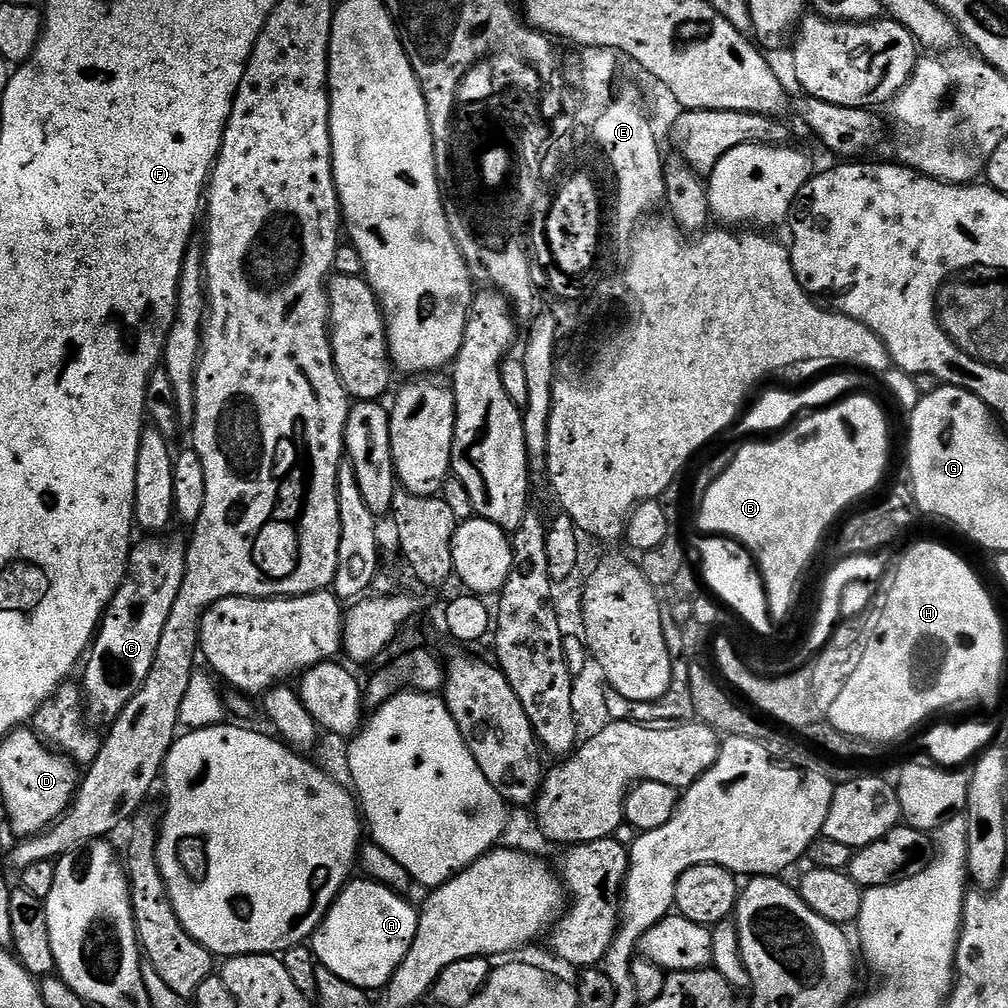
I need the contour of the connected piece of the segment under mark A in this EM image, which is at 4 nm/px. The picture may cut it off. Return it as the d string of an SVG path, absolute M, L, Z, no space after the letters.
M367 878L356 879L349 879L338 893L330 910L324 915L323 922L317 926L316 933L312 935L310 947L317 965L330 970L330 974L338 974L342 982L350 982L365 990L373 990L372 988L380 990L392 980L394 970L398 970L398 966L406 958L414 942L414 934L418 930L420 914L417 905L414 906L410 901L404 900L408 898L401 893Z

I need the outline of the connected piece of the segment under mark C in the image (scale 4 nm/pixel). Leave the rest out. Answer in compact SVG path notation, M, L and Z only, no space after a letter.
M164 538L140 539L144 540L131 545L124 580L105 608L82 664L82 695L86 701L86 716L96 726L111 725L146 682L146 674L150 674L150 666L154 666L158 638L162 638L162 630L166 630L166 618L170 618L178 590L182 590L182 578L186 570L185 545L160 540Z

